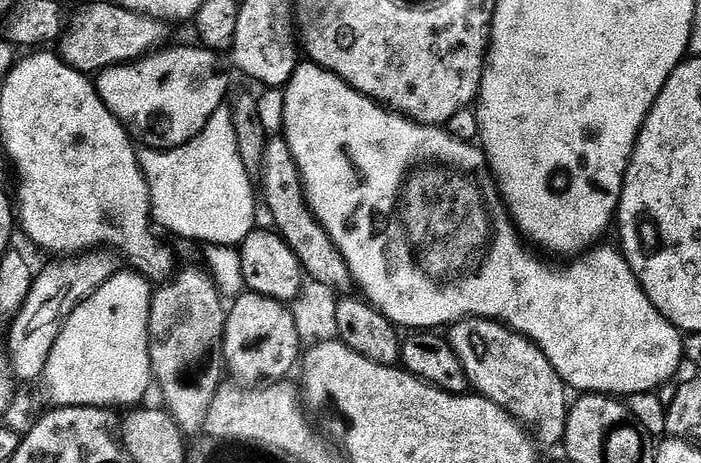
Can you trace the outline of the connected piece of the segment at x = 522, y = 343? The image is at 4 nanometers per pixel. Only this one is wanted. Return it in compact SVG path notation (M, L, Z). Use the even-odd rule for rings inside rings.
M483 316L457 320L447 329L446 339L462 362L469 385L479 395L509 412L521 425L536 428L535 435L540 435L546 443L559 445L563 441L570 392L537 344L501 321L486 320Z

